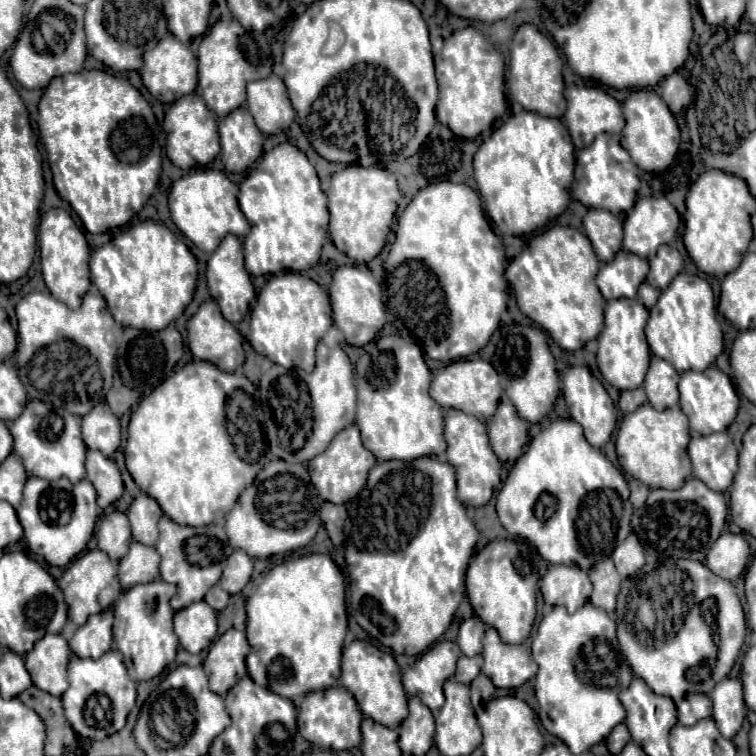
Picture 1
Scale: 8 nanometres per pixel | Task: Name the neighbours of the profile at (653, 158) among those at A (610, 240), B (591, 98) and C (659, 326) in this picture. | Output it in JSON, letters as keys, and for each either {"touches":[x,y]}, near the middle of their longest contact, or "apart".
{"A":"apart","B":{"touches":[624,119]},"C":"apart"}

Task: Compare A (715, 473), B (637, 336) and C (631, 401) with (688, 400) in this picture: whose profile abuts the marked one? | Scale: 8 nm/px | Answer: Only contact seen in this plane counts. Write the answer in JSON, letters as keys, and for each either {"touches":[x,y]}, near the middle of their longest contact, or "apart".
{"A":{"touches":[708,435]},"B":"apart","C":"apart"}

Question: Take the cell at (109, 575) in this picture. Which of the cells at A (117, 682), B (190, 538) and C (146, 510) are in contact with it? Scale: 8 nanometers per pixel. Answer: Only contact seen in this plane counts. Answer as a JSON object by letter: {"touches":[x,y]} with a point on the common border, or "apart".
{"A":"apart","B":"apart","C":"apart"}

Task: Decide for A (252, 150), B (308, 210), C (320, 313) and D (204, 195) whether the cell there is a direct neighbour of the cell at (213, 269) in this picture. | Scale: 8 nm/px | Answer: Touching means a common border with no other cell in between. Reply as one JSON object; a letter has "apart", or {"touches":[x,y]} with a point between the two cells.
{"A":"apart","B":{"touches":[243,259]},"C":{"touches":[251,304]},"D":{"touches":[222,239]}}

